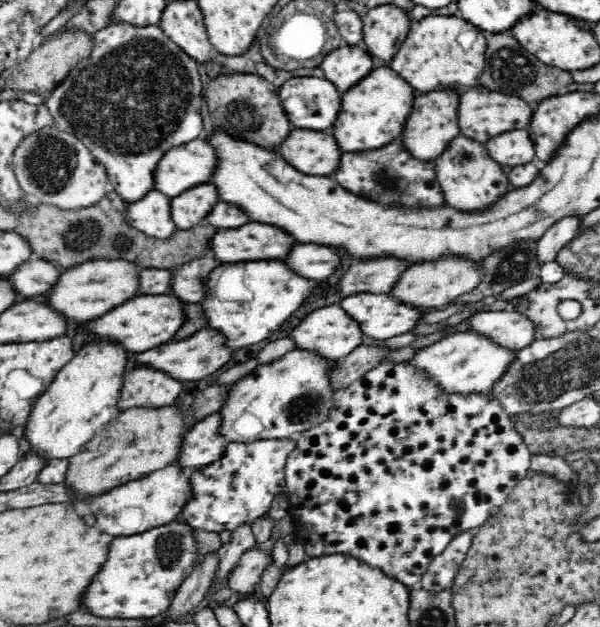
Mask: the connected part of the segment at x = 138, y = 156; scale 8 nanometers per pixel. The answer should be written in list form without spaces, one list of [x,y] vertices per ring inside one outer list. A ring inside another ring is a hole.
[[[125,19],[111,21],[105,25],[105,28],[95,32],[94,34],[95,47],[92,48],[91,54],[84,58],[79,64],[76,64],[69,74],[52,90],[45,99],[49,105],[51,115],[55,117],[56,127],[63,132],[67,132],[76,136],[79,140],[85,143],[85,146],[93,153],[93,156],[106,168],[108,180],[111,182],[116,195],[127,205],[135,204],[139,200],[143,200],[151,190],[155,190],[157,168],[163,156],[171,150],[187,144],[192,140],[199,138],[201,130],[203,130],[203,116],[201,116],[201,106],[203,106],[203,80],[197,69],[197,60],[189,56],[183,51],[169,36],[164,34],[159,24],[137,25]]]

